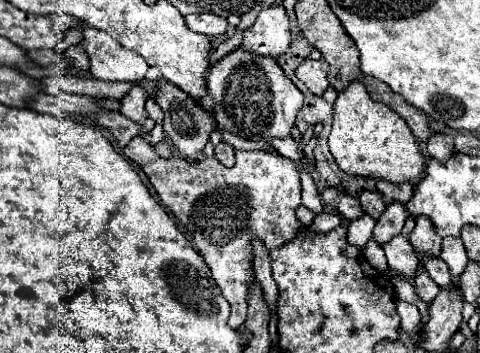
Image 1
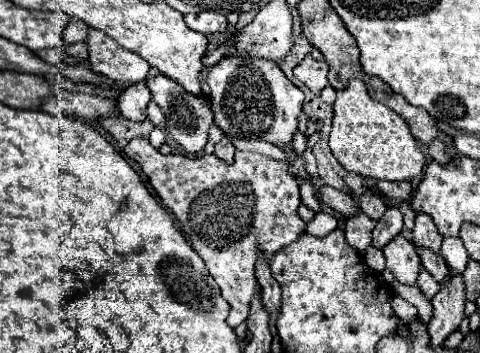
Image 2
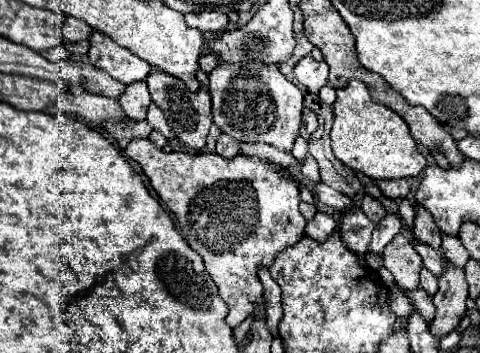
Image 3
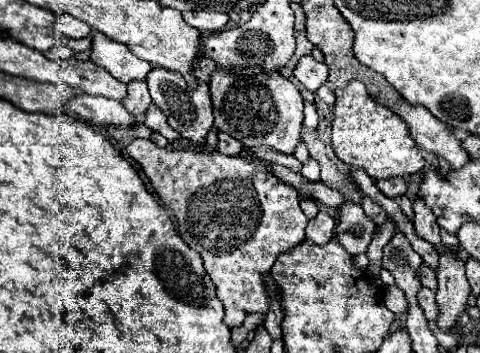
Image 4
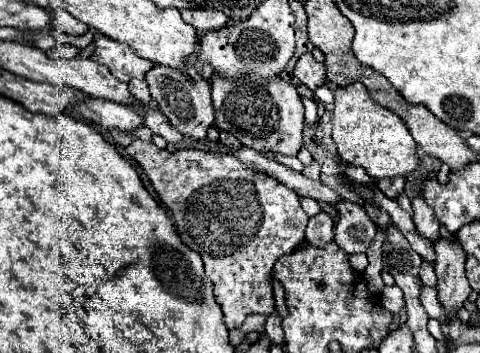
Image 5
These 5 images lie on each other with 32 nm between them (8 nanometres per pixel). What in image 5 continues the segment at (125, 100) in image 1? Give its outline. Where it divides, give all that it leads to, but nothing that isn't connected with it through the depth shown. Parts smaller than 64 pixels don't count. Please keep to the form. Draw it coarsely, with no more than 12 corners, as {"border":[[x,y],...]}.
{"border":[[130,80],[128,90],[142,104],[150,104],[146,80]]}

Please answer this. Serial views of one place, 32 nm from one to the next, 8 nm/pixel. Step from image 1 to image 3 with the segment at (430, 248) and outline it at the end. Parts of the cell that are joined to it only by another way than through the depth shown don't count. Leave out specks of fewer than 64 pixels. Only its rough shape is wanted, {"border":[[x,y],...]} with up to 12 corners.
{"border":[[414,206],[414,236],[440,248],[440,230],[434,216]]}

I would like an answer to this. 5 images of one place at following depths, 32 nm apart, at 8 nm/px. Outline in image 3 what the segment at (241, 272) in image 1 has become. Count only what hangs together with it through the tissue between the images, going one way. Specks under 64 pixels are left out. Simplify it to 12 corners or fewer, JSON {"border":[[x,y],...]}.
{"border":[[124,152],[236,328],[304,236],[300,190],[246,154]]}

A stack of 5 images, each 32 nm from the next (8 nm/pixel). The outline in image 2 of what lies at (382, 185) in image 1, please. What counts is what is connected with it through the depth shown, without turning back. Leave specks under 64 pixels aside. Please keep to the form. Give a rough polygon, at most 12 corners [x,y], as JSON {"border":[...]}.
{"border":[[378,180],[378,190],[388,200],[408,200],[410,182]]}

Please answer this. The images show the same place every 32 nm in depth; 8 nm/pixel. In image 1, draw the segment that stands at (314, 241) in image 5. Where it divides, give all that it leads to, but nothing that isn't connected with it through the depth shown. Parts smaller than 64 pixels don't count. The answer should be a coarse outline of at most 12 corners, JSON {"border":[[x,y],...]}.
{"border":[[326,214],[314,216],[308,226],[316,234],[326,234],[340,226],[340,216]]}

